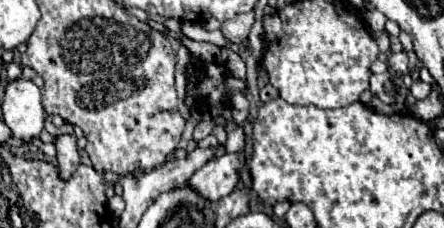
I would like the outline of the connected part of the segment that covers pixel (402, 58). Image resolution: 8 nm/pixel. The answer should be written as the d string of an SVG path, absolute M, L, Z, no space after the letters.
M398 52L398 54L390 54L388 56L388 66L398 72L398 74L406 74L408 72L408 54L406 52Z

